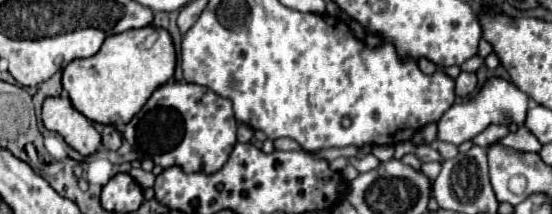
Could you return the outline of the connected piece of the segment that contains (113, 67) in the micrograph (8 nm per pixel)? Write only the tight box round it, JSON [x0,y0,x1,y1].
[63,26,175,124]

